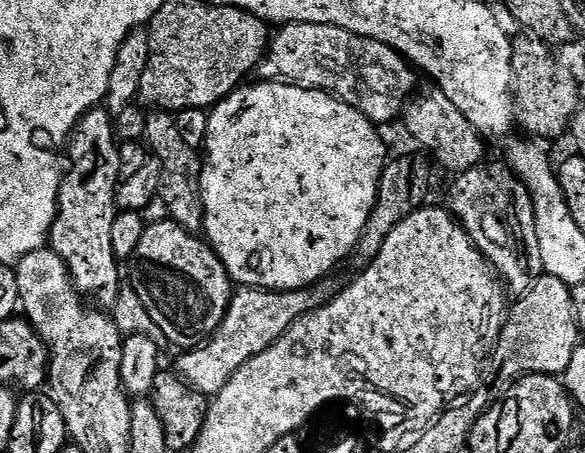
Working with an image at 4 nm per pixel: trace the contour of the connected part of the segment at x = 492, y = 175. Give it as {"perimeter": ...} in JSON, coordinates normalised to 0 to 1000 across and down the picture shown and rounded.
{"perimeter":[[[855,364],[843,373],[819,369],[774,389],[762,453],[786,499],[800,512],[800,525],[814,539],[814,552],[851,605],[867,645],[887,651],[897,647],[930,603],[926,554],[920,554],[909,426],[874,373]]]}

